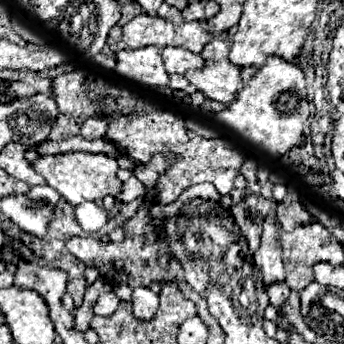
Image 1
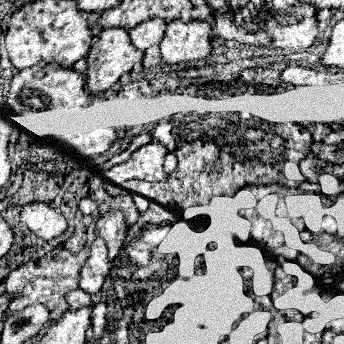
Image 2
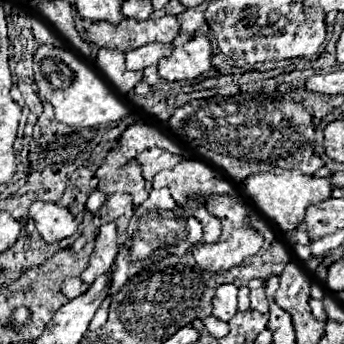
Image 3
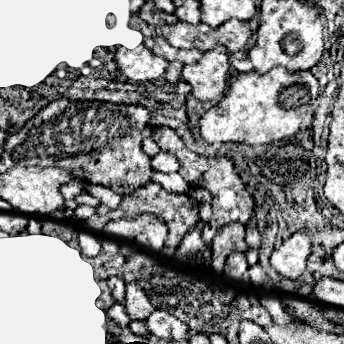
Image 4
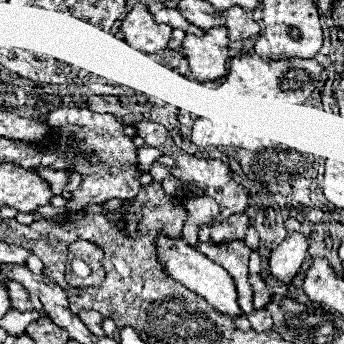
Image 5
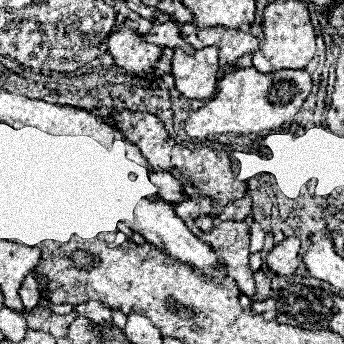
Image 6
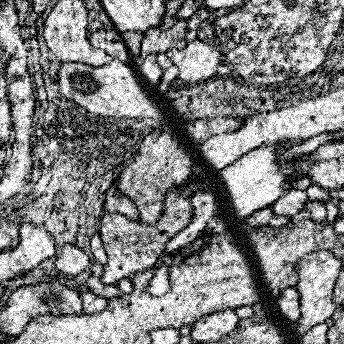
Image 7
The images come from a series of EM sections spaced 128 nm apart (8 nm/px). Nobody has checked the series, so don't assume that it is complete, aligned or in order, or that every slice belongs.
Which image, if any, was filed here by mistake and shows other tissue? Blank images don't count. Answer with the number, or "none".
none

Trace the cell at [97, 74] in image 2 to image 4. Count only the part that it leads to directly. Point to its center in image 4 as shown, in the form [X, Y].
[210, 78]

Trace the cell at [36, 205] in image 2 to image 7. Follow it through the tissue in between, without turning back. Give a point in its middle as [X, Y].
[73, 260]

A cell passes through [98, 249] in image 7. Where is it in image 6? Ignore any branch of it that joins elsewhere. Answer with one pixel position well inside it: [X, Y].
[258, 234]

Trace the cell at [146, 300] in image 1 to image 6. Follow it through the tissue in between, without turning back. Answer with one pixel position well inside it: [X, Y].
[140, 331]

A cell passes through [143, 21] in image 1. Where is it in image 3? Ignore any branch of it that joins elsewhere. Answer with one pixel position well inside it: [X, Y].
[130, 34]

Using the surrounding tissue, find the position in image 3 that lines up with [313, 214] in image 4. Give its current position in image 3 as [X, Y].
[37, 189]

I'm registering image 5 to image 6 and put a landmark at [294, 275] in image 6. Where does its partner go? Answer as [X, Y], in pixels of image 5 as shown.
[289, 289]

